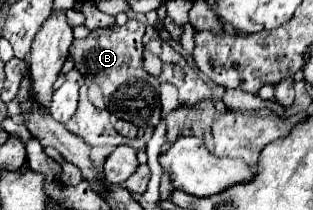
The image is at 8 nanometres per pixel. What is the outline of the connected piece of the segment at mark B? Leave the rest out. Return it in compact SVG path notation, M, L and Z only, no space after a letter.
M128 19L124 27L108 27L108 29L94 29L82 41L74 41L70 55L82 75L88 81L100 85L106 109L116 113L124 121L132 121L136 127L144 125L158 125L160 121L160 81L148 75L142 69L142 35L144 25L136 19Z

